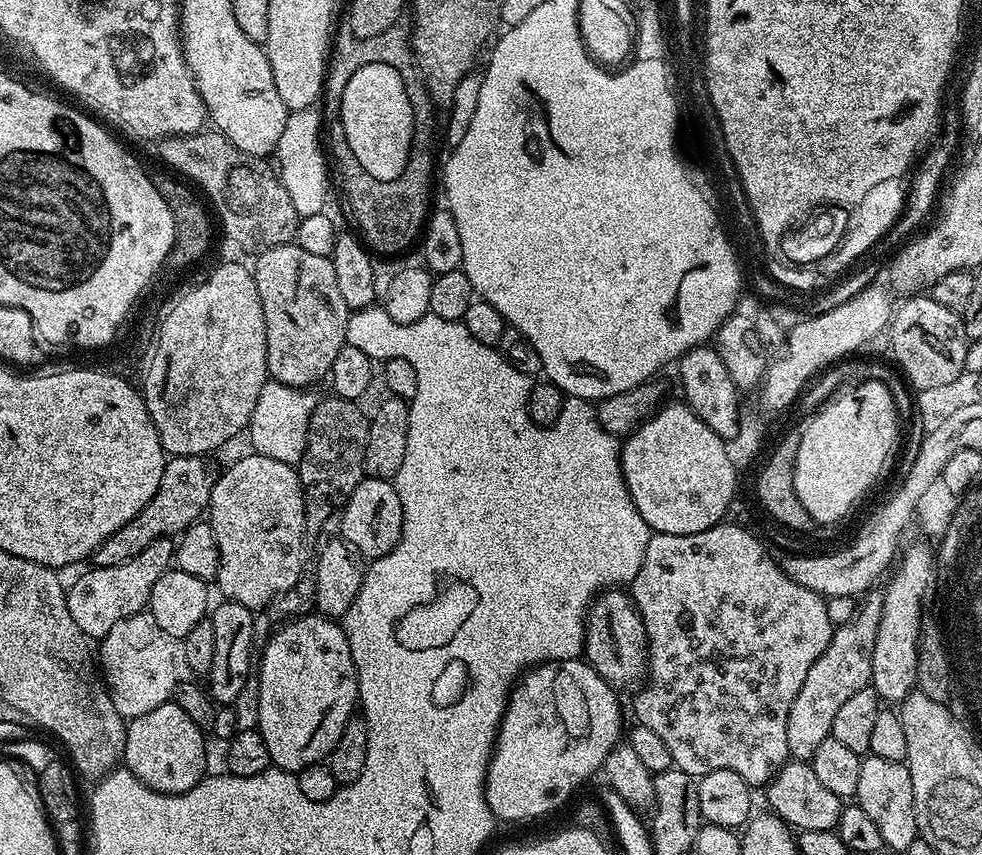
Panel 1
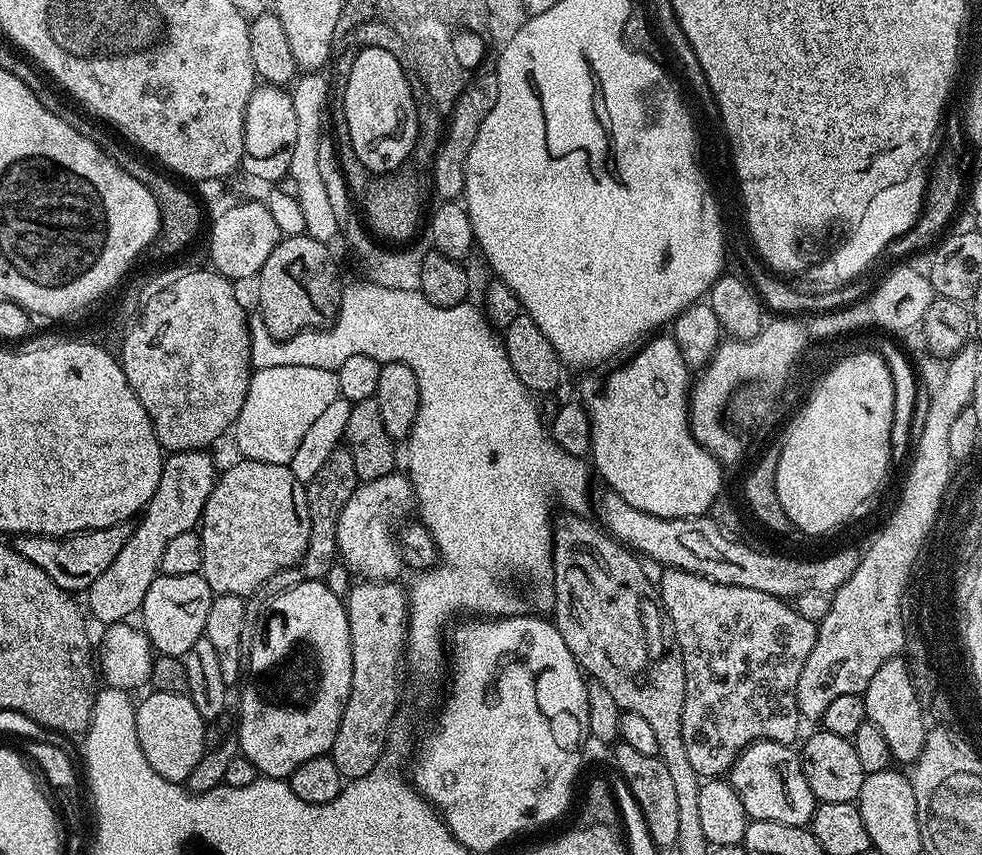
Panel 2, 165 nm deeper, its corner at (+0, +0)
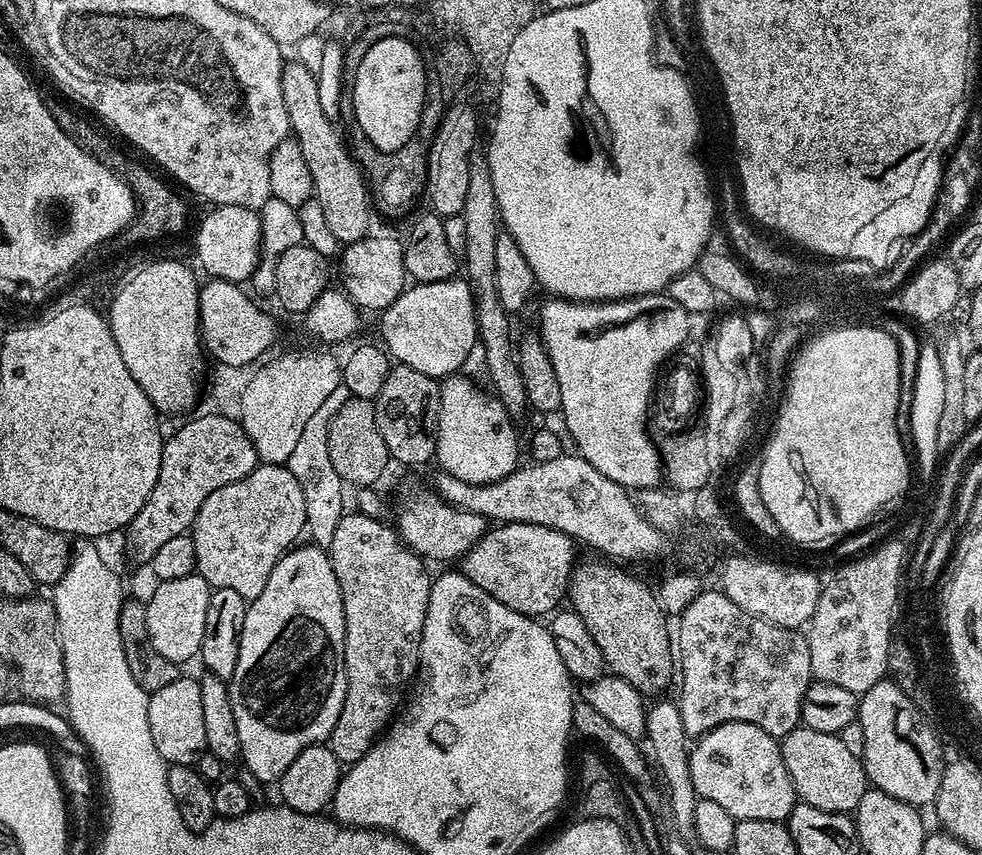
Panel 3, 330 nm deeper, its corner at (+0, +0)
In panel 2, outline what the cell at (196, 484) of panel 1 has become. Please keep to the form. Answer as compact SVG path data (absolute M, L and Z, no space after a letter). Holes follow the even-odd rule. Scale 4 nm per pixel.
M125 522L105 528L95 528L92 532L74 532L71 536L63 538L16 536L14 547L18 554L22 554L22 558L30 558L30 562L34 562L38 570L46 570L46 574L50 574L50 578L54 578L58 586L62 586L67 592L80 594L94 582L98 582L98 578L102 578L106 570L110 570L114 558L118 558L122 546L126 546L126 542L132 537L132 530L133 525Z

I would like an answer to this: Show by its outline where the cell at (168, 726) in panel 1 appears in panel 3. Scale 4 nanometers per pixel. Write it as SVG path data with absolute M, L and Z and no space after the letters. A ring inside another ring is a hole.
M182 674L170 686L151 693L148 698L148 725L154 747L162 754L164 763L195 765L197 758L206 751L206 725L202 719L202 690L199 679L191 680Z

